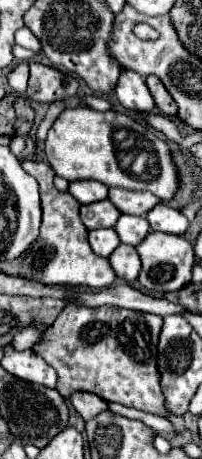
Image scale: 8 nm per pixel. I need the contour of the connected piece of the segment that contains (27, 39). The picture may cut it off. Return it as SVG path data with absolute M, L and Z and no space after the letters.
M22 27L16 31L16 43L26 49L40 51L40 41L36 39L36 35L32 35L32 31L28 31L28 27Z

